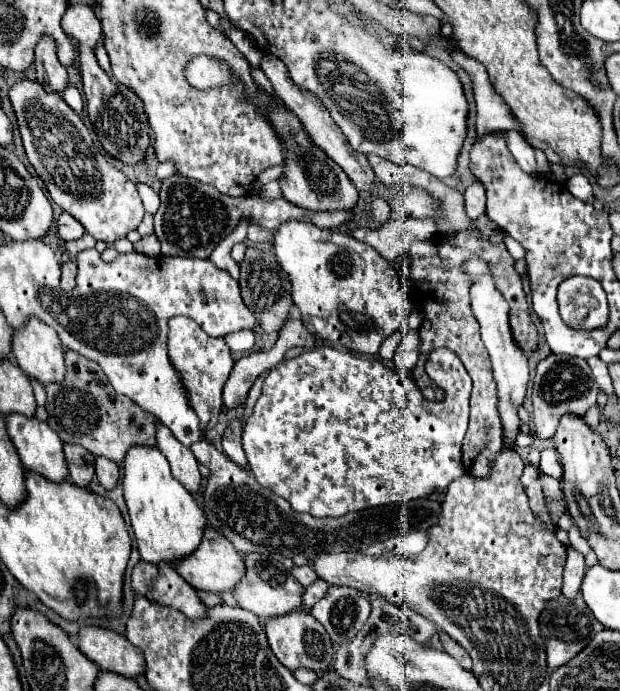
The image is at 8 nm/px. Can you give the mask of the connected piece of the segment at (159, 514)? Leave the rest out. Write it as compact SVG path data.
M131 447L123 469L123 493L141 559L153 565L175 565L177 559L191 555L199 547L209 523L191 493L173 479L165 455L153 447Z

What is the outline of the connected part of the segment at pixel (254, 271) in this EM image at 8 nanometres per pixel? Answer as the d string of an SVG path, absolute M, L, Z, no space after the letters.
M247 247L245 259L241 261L241 297L249 311L257 317L261 329L265 333L279 331L289 317L289 307L293 305L291 299L291 281L287 273L281 269L277 257L271 251L261 251L255 247Z

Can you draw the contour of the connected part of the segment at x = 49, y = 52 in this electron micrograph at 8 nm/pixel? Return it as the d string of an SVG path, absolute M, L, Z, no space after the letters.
M41 39L35 49L35 69L37 79L45 91L63 93L67 87L67 71L55 55L55 43L51 39Z

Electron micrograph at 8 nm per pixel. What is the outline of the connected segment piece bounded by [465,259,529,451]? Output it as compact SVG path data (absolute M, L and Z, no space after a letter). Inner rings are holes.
M471 259L471 263L467 263L465 271L473 277L471 307L481 325L481 339L493 361L493 377L495 377L497 391L499 391L499 417L501 417L501 425L503 425L503 445L507 449L515 451L517 449L515 437L521 427L517 409L525 401L527 383L529 383L527 355L523 351L519 351L519 347L515 347L515 341L511 339L511 329L509 329L509 319L507 319L509 307L507 307L507 301L503 299L503 295L499 295L493 275L487 275L487 263L483 263L483 259Z

